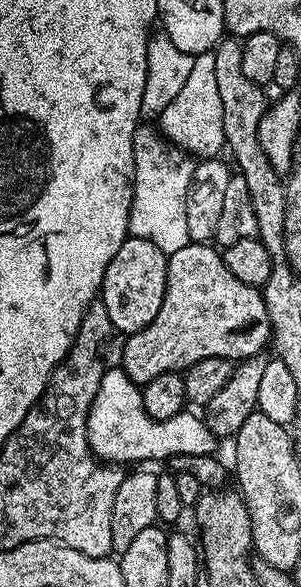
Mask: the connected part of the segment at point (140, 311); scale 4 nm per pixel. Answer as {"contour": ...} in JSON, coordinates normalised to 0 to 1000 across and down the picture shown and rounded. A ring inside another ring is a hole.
{"contour":[[[419,402],[409,419],[395,419],[382,440],[369,440],[369,446],[355,451],[355,467],[342,467],[329,499],[329,509],[342,514],[342,521],[355,521],[355,535],[392,567],[439,569],[475,562],[508,547],[515,535],[528,535],[528,521],[542,521],[542,501],[555,494],[558,451],[555,431],[528,426],[528,419],[515,419],[515,412],[458,402]]]}

